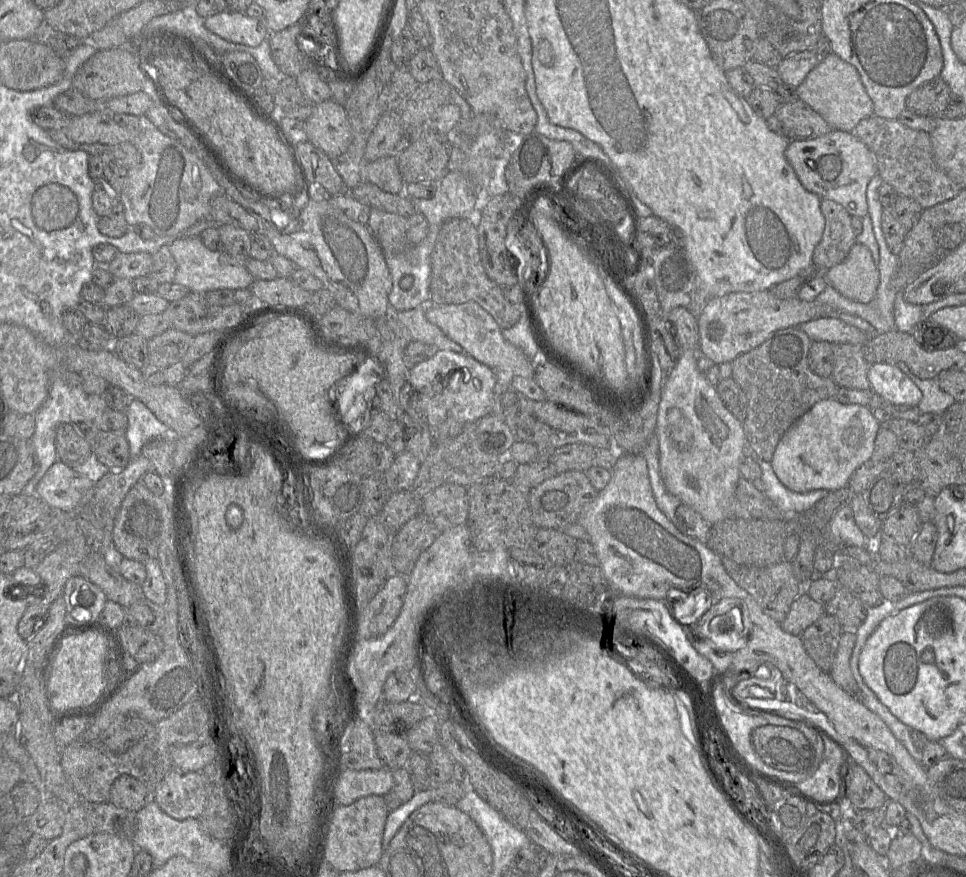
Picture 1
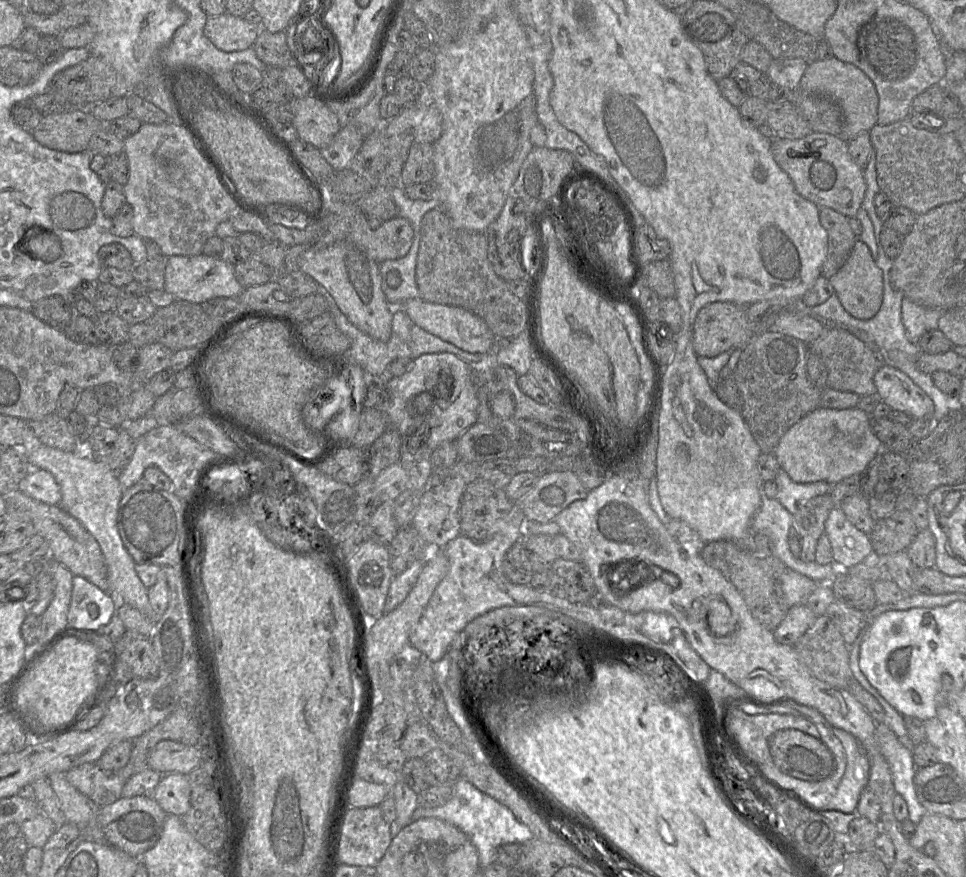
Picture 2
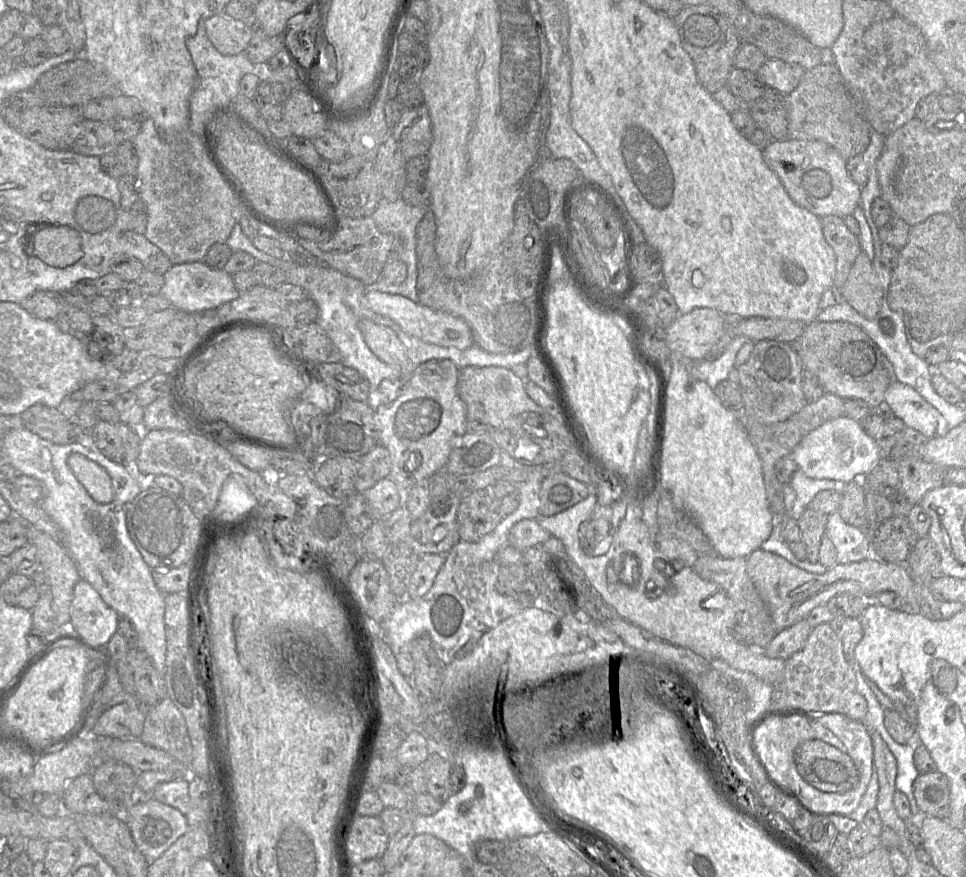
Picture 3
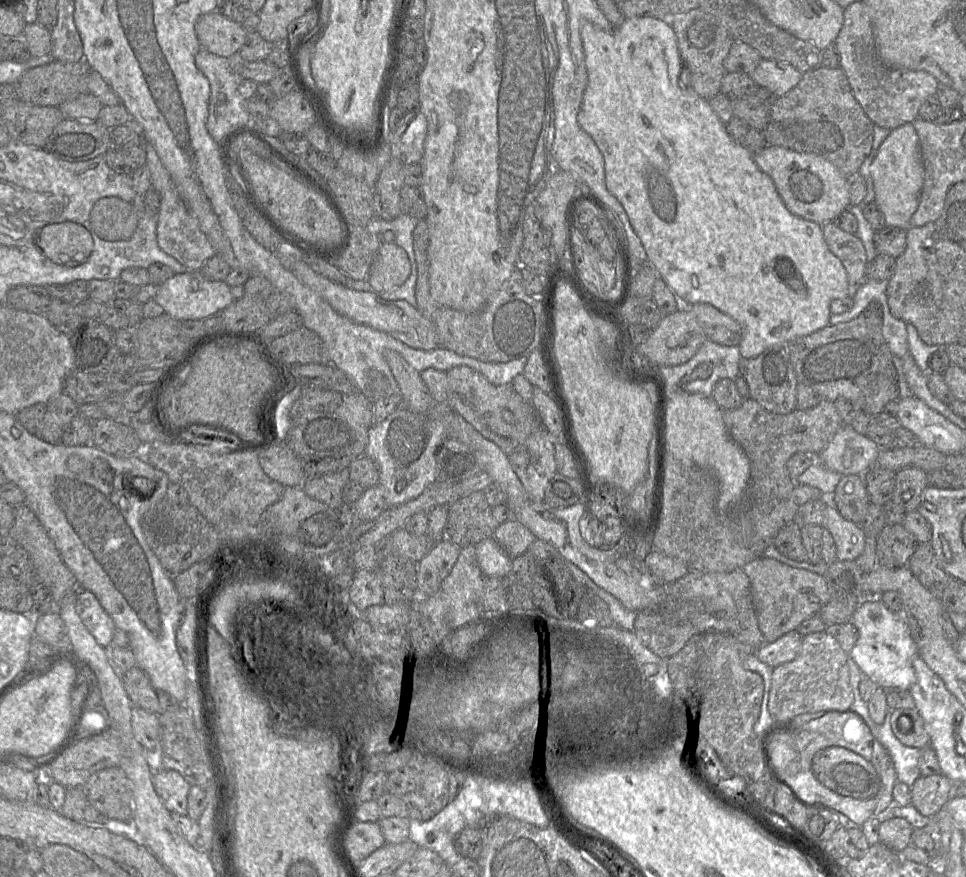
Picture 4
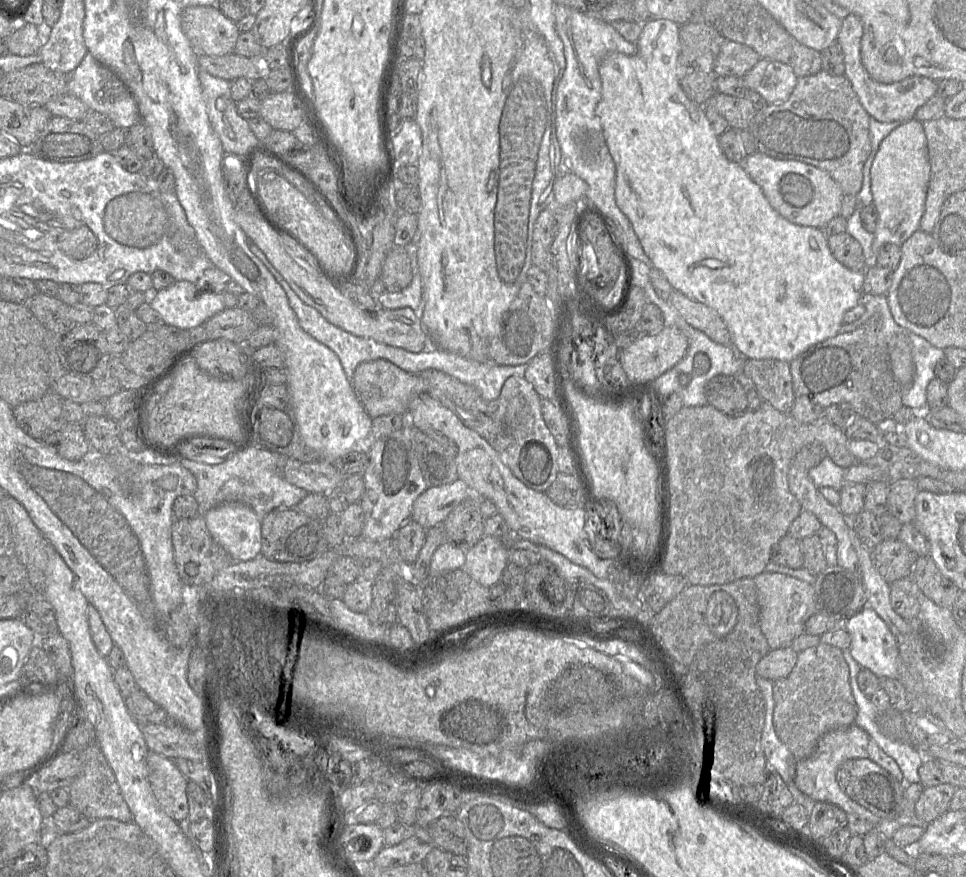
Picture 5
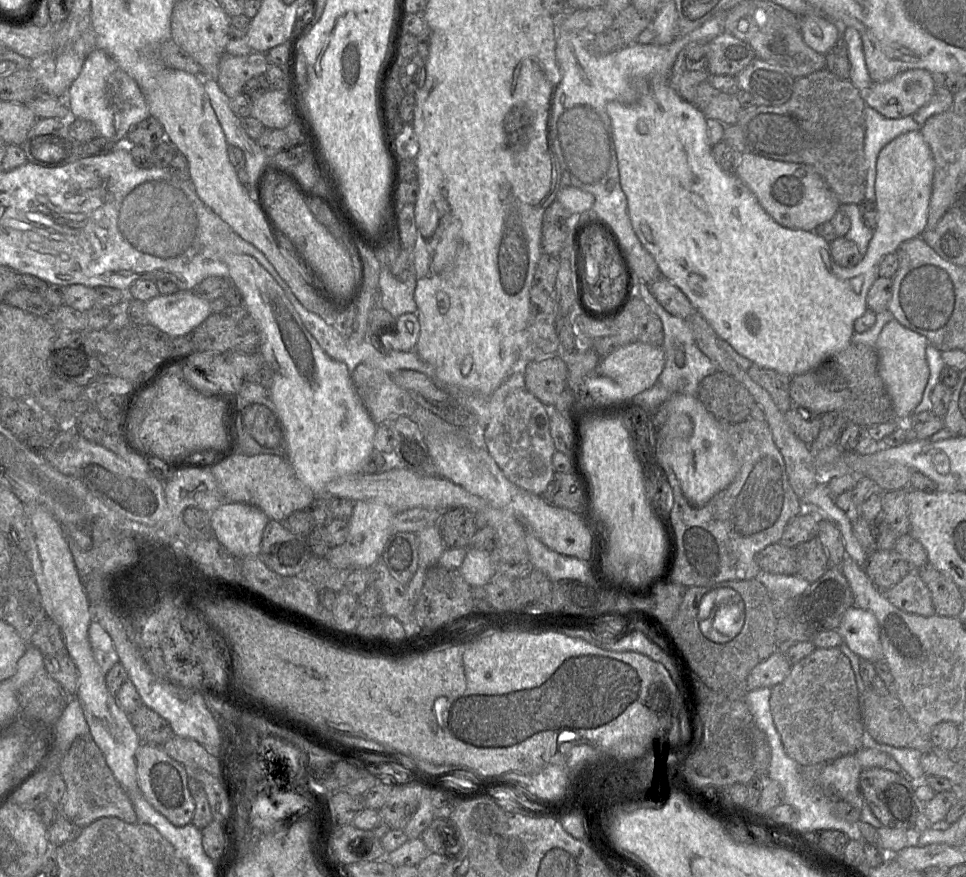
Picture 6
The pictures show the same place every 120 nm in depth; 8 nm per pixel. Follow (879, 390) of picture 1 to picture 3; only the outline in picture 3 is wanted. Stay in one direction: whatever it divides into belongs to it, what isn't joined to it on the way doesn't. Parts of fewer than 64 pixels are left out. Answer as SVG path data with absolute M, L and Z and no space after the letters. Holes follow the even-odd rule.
M898 380L887 388L884 400L906 427L914 428L926 439L945 436L950 430L947 421L934 406L914 388Z

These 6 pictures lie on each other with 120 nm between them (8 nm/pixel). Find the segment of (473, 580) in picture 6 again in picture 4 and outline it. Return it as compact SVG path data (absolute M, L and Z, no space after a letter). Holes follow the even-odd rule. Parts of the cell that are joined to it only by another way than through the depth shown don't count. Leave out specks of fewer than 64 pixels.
M493 538L475 545L476 558L484 577L505 577L512 570L512 558Z

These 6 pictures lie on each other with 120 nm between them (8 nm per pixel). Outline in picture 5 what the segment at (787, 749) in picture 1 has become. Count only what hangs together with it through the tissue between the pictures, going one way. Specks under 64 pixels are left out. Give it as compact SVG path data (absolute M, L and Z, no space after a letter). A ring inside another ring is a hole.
M849 759L842 762L836 771L836 781L840 789L880 820L894 820L905 807L905 782L897 781L885 769L869 759Z

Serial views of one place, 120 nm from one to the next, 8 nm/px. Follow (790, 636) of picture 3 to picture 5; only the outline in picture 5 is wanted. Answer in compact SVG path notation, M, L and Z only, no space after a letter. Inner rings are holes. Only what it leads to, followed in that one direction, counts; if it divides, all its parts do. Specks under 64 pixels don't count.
M785 646L771 649L757 664L756 674L777 681L787 677L794 668L798 653L792 647Z

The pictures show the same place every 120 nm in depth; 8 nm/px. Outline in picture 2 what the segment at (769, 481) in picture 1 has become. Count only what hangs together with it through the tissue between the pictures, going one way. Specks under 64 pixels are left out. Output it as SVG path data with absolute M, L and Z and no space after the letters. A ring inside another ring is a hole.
M781 468L774 479L774 483L777 486L776 500L793 516L810 499L829 493L831 486L824 481L796 483Z

